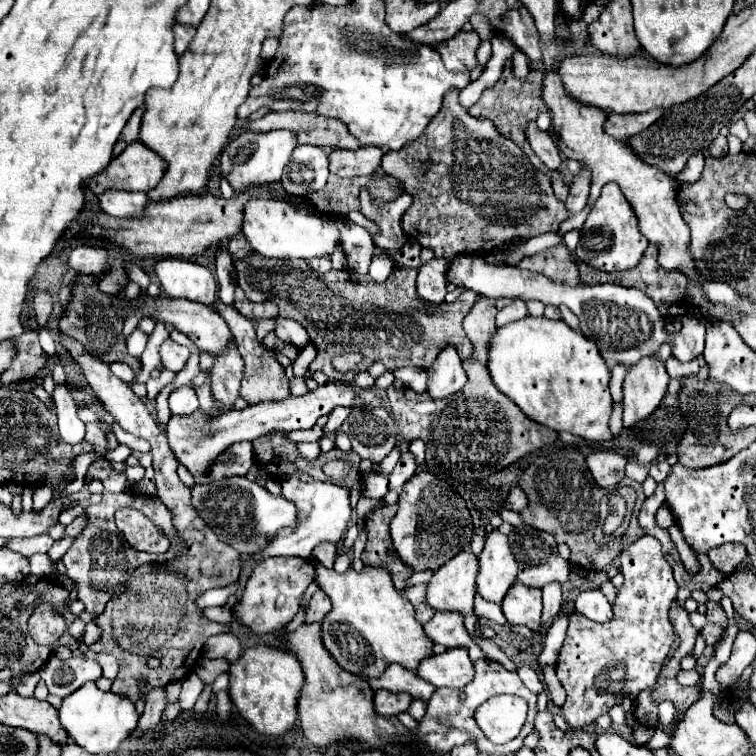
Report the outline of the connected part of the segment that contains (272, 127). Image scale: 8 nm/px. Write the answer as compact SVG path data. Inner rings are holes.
M270 111L266 113L262 119L250 121L246 125L246 131L252 133L268 133L268 131L276 131L276 129L286 129L296 133L298 145L318 145L318 147L332 147L332 149L358 149L360 145L356 143L356 139L352 139L352 135L348 135L348 129L344 127L344 123L340 123L338 119L326 119L320 115L308 115L308 113L284 113L284 111Z

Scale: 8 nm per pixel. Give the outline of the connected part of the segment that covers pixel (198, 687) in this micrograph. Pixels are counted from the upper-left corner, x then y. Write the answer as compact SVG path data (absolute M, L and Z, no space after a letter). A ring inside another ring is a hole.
M188 673L182 679L182 693L180 693L182 709L192 709L196 699L198 699L198 695L202 693L202 689L204 689L204 681L196 673Z

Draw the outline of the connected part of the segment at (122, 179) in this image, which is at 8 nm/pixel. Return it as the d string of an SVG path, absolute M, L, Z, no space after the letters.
M136 141L128 145L122 155L112 159L98 177L90 179L88 187L96 195L102 195L108 189L146 193L160 183L162 175L166 173L166 167L168 163L158 153Z

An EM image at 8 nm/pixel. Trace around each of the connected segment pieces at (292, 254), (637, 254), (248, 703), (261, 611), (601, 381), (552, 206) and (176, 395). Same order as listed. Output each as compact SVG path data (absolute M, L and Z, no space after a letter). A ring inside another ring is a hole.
M250 201L244 209L244 237L262 257L272 259L314 259L330 257L334 247L342 243L340 231L316 211L308 211L290 201Z
M606 183L602 187L600 197L596 199L590 217L580 229L580 243L576 247L576 259L582 263L586 261L590 267L600 271L626 271L638 265L644 251L648 247L648 239L638 229L638 217L630 203L626 201L624 193L616 183Z
M254 645L254 647L246 649L242 653L242 657L230 665L228 691L230 691L232 703L238 707L240 715L244 719L248 719L260 733L266 733L266 735L284 735L294 727L296 713L298 713L296 705L298 705L302 685L304 685L304 673L302 673L300 661L284 649L276 649L276 647L268 647L268 645Z
M276 557L258 563L246 581L240 603L234 607L238 621L250 627L254 633L274 633L286 627L300 609L300 601L308 585L314 581L316 571L312 561L300 557Z
M528 315L496 329L488 367L496 387L532 421L584 439L612 439L608 429L612 413L612 399L608 391L610 369L596 343L586 339L580 331L570 329L564 321Z
M450 91L450 95L444 97L440 113L436 115L436 119L432 119L428 131L424 131L424 135L416 139L416 143L408 143L404 151L384 153L382 157L384 171L400 177L406 183L408 193L412 193L414 197L414 203L402 215L400 223L406 237L418 241L422 247L432 249L438 259L452 259L460 253L486 257L518 241L556 231L556 227L564 219L568 219L568 209L564 201L560 201L558 205L558 199L552 191L550 175L536 171L524 151L514 141L502 137L490 119L474 119L458 103L458 93L460 91ZM426 159L430 159L430 167L428 171L420 171Z
M178 387L170 393L170 409L174 415L190 415L198 407L198 399L194 393L194 387Z

